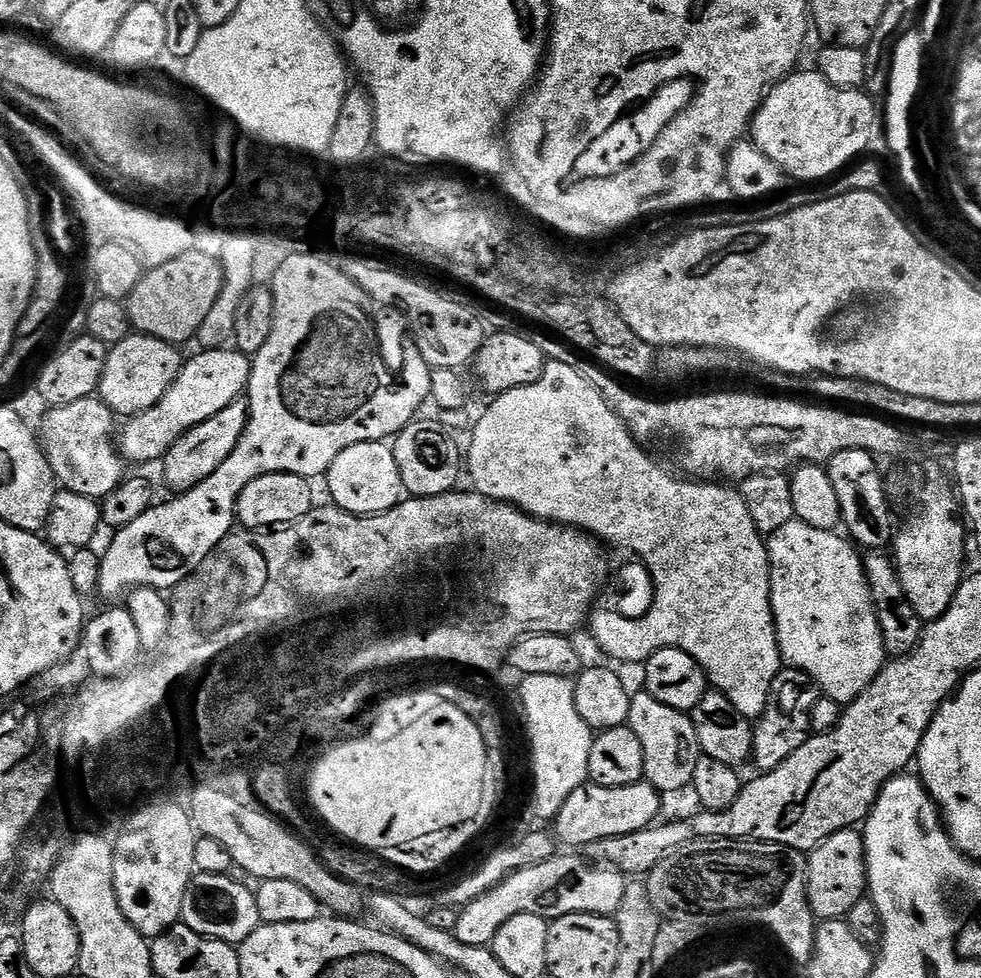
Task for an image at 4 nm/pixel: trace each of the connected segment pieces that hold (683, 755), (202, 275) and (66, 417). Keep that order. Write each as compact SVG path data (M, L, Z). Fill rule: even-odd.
M642 691L630 698L626 726L642 746L643 779L661 794L680 792L683 788L685 791L691 785L694 766L698 759L696 736L692 733L689 717L677 708L658 702L658 698L654 698L649 692Z
M193 250L179 260L172 260L145 271L138 286L126 301L128 323L137 333L165 340L167 344L184 346L195 337L206 314L223 289L223 272L219 262L207 251Z
M99 398L58 404L47 411L44 425L38 428L38 436L52 467L53 477L69 492L86 494L97 502L103 500L126 476L125 461L118 455L114 443L114 413Z

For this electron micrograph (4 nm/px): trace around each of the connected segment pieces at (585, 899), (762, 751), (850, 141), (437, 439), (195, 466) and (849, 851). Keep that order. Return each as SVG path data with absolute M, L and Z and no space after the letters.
M557 854L550 857L541 864L531 864L529 868L520 868L517 872L511 872L509 876L504 877L499 884L493 886L486 894L482 894L476 900L463 905L459 909L456 917L456 927L454 934L458 942L466 942L470 946L488 946L491 945L494 934L514 914L538 914L546 921L557 920L560 916L574 914L575 912L593 912L599 916L612 916L620 908L624 900L624 889L626 887L625 873L617 870L615 867L603 868L600 864L591 864L588 860L579 860L579 855L568 854L572 856L563 856Z
M782 670L772 680L764 712L755 721L752 729L751 763L756 763L756 772L763 774L782 766L798 746L808 741L810 735L809 713L813 711L813 697L804 693L806 677L795 670Z
M816 70L797 71L775 84L764 97L752 119L751 143L778 162L791 179L824 180L865 155L876 124L876 108L866 93L835 88Z
M423 418L413 420L396 435L391 450L398 462L405 493L413 497L441 496L457 487L456 479L462 476L462 452L438 425Z
M241 398L233 401L226 406L224 410L218 410L214 418L206 418L206 422L198 422L186 434L177 438L167 453L165 453L162 467L164 467L164 480L170 487L176 488L177 493L188 491L195 484L201 484L234 450L238 438L248 421L248 402L247 399Z
M844 828L830 834L830 838L826 838L817 848L811 849L806 856L806 883L808 909L817 921L847 917L866 892L863 835L851 828Z

